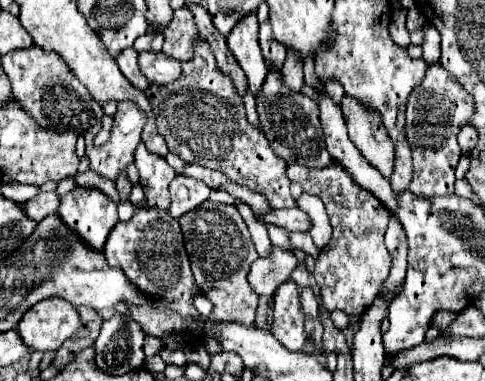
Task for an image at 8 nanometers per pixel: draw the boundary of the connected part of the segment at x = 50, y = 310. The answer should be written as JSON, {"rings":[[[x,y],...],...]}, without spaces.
{"rings":[[[53,296],[51,300],[41,300],[27,310],[27,316],[19,322],[17,330],[23,342],[31,350],[59,350],[61,344],[71,338],[81,326],[81,316],[73,304]]]}

